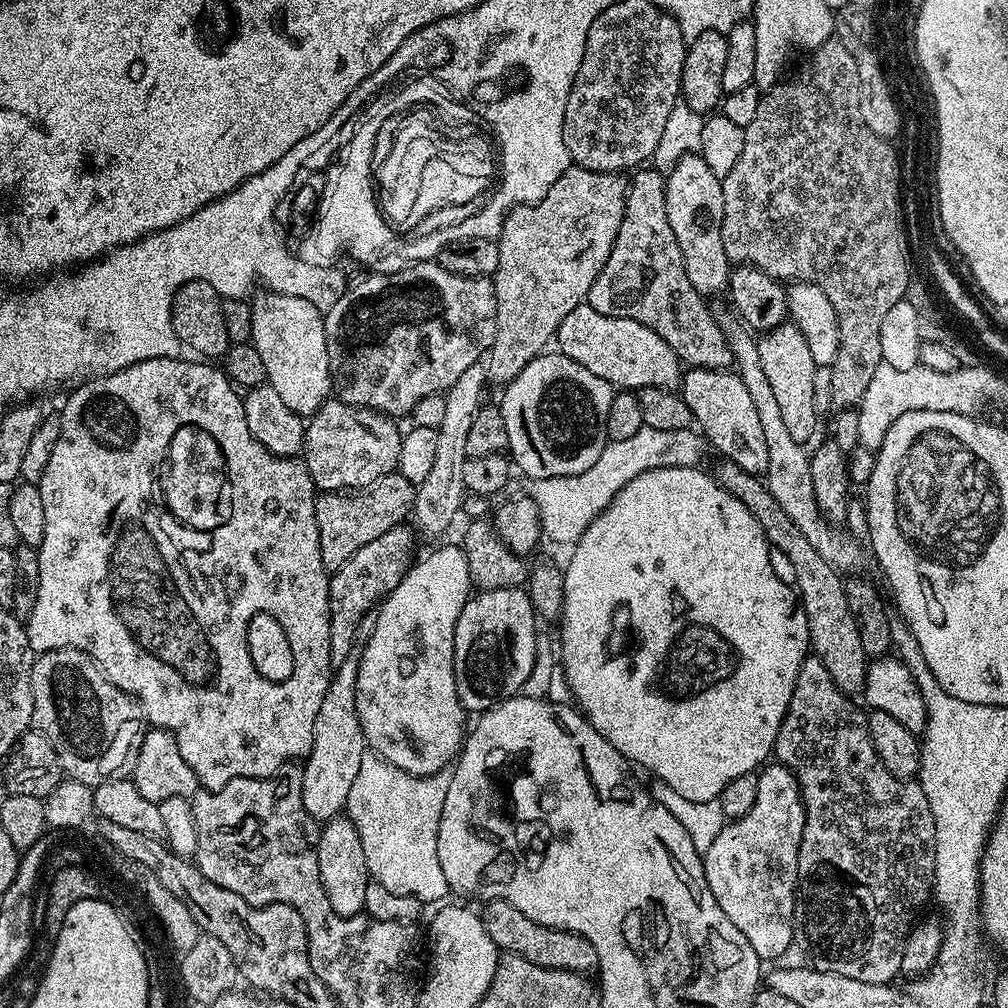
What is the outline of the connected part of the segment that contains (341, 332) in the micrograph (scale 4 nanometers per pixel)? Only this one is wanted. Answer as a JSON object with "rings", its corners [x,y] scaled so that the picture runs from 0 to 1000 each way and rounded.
{"rings":[[[433,258],[415,259],[405,266],[395,268],[385,273],[368,272],[362,278],[357,278],[353,283],[342,285],[338,295],[331,300],[329,306],[320,311],[321,330],[323,331],[323,351],[325,352],[325,371],[329,375],[329,383],[332,392],[344,399],[354,401],[356,405],[369,405],[372,409],[380,409],[381,412],[397,415],[397,412],[408,410],[408,407],[416,397],[436,389],[444,388],[454,374],[471,361],[477,360],[478,354],[487,346],[490,339],[490,327],[492,326],[492,293],[487,277],[479,274],[459,274],[441,266]]]}

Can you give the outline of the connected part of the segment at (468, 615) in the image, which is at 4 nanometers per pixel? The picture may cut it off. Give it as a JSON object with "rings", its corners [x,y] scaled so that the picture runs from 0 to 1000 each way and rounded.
{"rings":[[[519,582],[476,585],[465,590],[462,601],[458,601],[458,609],[454,609],[454,621],[450,621],[450,677],[461,707],[481,706],[519,688],[522,673],[528,668],[532,656],[533,626],[534,612]]]}

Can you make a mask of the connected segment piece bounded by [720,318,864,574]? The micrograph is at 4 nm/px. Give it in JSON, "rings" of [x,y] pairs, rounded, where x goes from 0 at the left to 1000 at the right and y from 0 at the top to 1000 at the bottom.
{"rings":[[[715,316],[714,326],[722,334],[729,368],[736,375],[740,387],[744,390],[744,396],[752,406],[752,416],[756,418],[760,446],[764,449],[760,469],[760,479],[764,490],[768,490],[772,502],[776,502],[776,506],[784,510],[784,518],[788,518],[788,522],[792,522],[792,526],[800,530],[804,542],[808,542],[808,546],[812,546],[812,550],[815,550],[815,554],[819,554],[823,562],[827,562],[834,569],[848,568],[845,566],[857,560],[857,548],[836,528],[838,526],[836,523],[825,520],[814,512],[812,498],[808,494],[808,478],[804,470],[806,457],[799,441],[788,438],[776,415],[776,406],[772,404],[772,399],[768,396],[768,383],[764,383],[764,378],[760,375],[760,367],[756,367],[756,351],[752,351],[751,334],[745,328],[740,327],[739,322],[733,316],[725,316]]]}

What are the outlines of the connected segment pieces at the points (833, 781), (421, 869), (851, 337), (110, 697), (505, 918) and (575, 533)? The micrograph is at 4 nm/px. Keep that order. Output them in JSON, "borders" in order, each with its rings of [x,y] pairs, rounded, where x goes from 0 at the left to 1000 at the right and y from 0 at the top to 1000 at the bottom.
{"borders":[[[[808,649],[799,651],[792,665],[792,673],[788,677],[788,688],[784,692],[784,700],[776,712],[776,720],[772,724],[768,750],[773,757],[788,768],[794,781],[794,791],[798,797],[798,818],[796,819],[796,835],[792,843],[792,867],[790,868],[790,902],[788,903],[789,928],[802,939],[806,947],[805,955],[815,964],[835,966],[839,970],[851,970],[851,974],[867,974],[868,976],[885,976],[889,967],[894,967],[897,958],[897,937],[910,916],[909,908],[913,900],[927,889],[927,808],[923,808],[923,796],[919,796],[919,788],[908,773],[892,774],[875,760],[861,727],[861,712],[844,698],[842,688],[836,687],[823,673],[823,665],[815,661],[813,654]]],[[[362,745],[359,760],[347,780],[347,792],[343,809],[359,833],[359,847],[363,847],[365,868],[372,876],[383,879],[391,887],[410,889],[412,893],[439,894],[446,882],[442,867],[435,856],[435,815],[438,815],[438,799],[442,797],[442,784],[446,784],[447,765],[432,766],[430,770],[412,770],[387,756],[383,756],[372,746]]],[[[830,39],[819,41],[815,46],[807,48],[802,60],[786,76],[775,78],[767,87],[755,94],[748,121],[738,127],[736,154],[728,164],[728,169],[716,177],[716,200],[718,215],[716,216],[716,244],[720,248],[720,256],[727,263],[742,263],[755,266],[775,280],[797,280],[810,282],[823,296],[823,304],[827,304],[827,312],[831,312],[831,355],[823,362],[825,366],[825,404],[829,407],[848,406],[853,396],[859,391],[859,383],[863,383],[863,375],[867,375],[867,367],[875,359],[875,315],[887,304],[887,300],[898,297],[897,266],[891,266],[891,250],[898,252],[897,235],[902,232],[899,220],[893,216],[893,206],[889,206],[889,159],[885,159],[885,151],[853,123],[853,77],[851,75],[850,53],[839,50]]],[[[59,643],[53,647],[41,647],[32,656],[32,718],[53,741],[61,767],[66,773],[94,780],[114,771],[123,753],[125,758],[141,726],[141,706],[136,695],[108,677],[103,666],[84,647]]],[[[485,893],[479,899],[480,905],[475,906],[475,911],[482,919],[482,927],[486,927],[486,931],[492,936],[493,941],[512,944],[539,960],[557,960],[563,964],[580,966],[592,963],[595,951],[589,938],[585,938],[581,931],[557,921],[547,921],[530,915],[530,911],[522,911],[522,907],[514,903],[514,899],[506,899],[506,895],[501,893]]],[[[638,424],[626,435],[604,437],[597,450],[593,450],[589,462],[585,462],[585,466],[577,466],[577,470],[528,476],[522,492],[536,512],[539,535],[549,536],[552,540],[570,541],[585,522],[585,518],[589,518],[591,511],[611,493],[617,482],[621,482],[621,478],[633,474],[633,470],[641,466],[689,464],[695,459],[693,456],[698,452],[698,444],[700,445],[700,440],[695,430],[686,424],[677,427]]]]}

